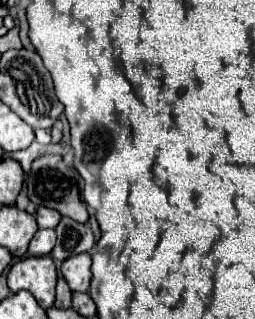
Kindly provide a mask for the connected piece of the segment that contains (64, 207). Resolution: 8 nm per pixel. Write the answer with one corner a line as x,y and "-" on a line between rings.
50,154
50,156
40,156
32,162
32,170
28,176
28,198
36,206
46,206
52,210
58,210
62,216
68,216
76,222
88,222
88,210
86,204
80,198
80,188
78,188
78,172
74,166
66,166
62,156

